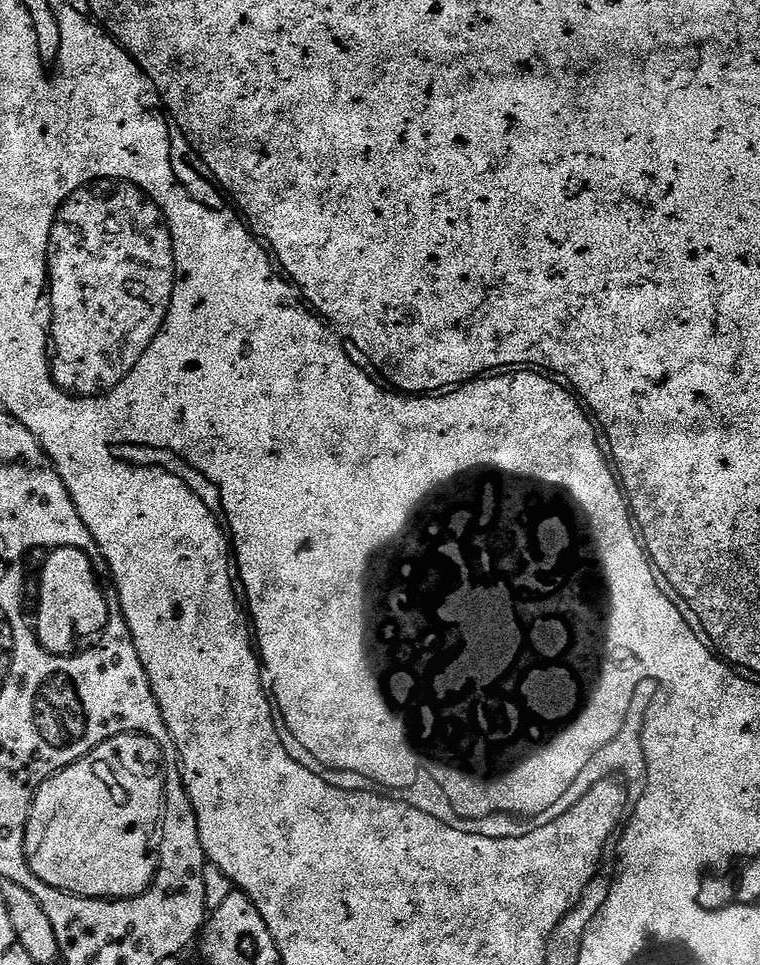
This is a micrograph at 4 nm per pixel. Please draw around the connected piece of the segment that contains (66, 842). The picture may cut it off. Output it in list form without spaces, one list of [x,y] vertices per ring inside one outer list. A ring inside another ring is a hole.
[[[143,734],[111,736],[89,756],[84,756],[68,768],[63,768],[61,772],[54,773],[50,779],[40,784],[40,789],[32,800],[24,843],[30,870],[34,870],[34,874],[38,874],[38,878],[42,878],[42,882],[46,882],[51,888],[61,888],[64,892],[72,892],[76,896],[89,896],[95,900],[129,900],[132,896],[141,896],[156,876],[158,860],[154,855],[154,845],[150,842],[150,837],[152,828],[156,828],[156,812],[160,812],[160,804],[163,801],[160,797],[160,752],[156,752],[156,747],[148,744],[148,739]]]

